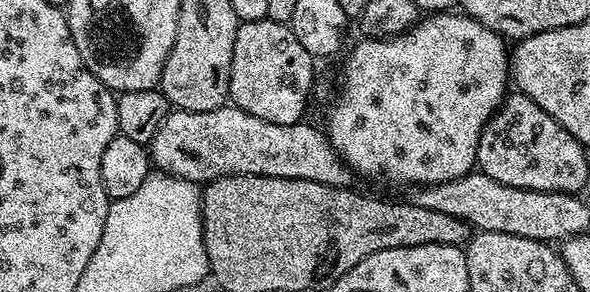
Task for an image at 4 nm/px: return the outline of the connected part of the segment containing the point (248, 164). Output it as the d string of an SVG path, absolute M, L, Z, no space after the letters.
M232 104L220 106L211 112L191 112L173 108L163 120L163 124L159 124L159 132L155 132L147 149L152 165L160 173L191 180L198 184L208 184L223 176L254 174L255 176L311 180L328 186L352 187L355 175L335 152L335 148L329 142L329 135L324 129L317 127L316 130L307 123L308 121L302 120L295 124L271 124L267 120L259 120L259 116L251 116L243 112Z

